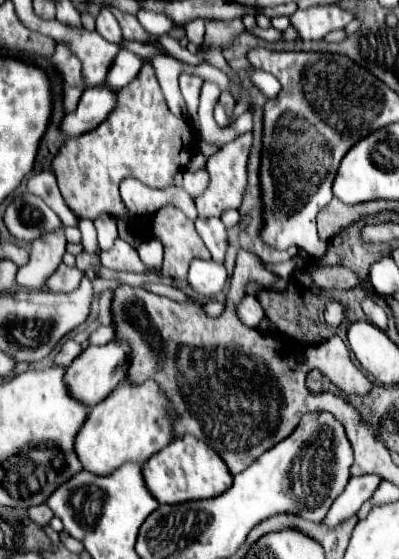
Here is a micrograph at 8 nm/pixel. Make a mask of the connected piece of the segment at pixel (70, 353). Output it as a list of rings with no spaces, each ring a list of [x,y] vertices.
[[[67,340],[65,344],[63,344],[63,348],[61,348],[61,352],[55,356],[55,364],[59,364],[59,366],[69,366],[79,354],[81,354],[81,344],[77,344],[75,340]]]

